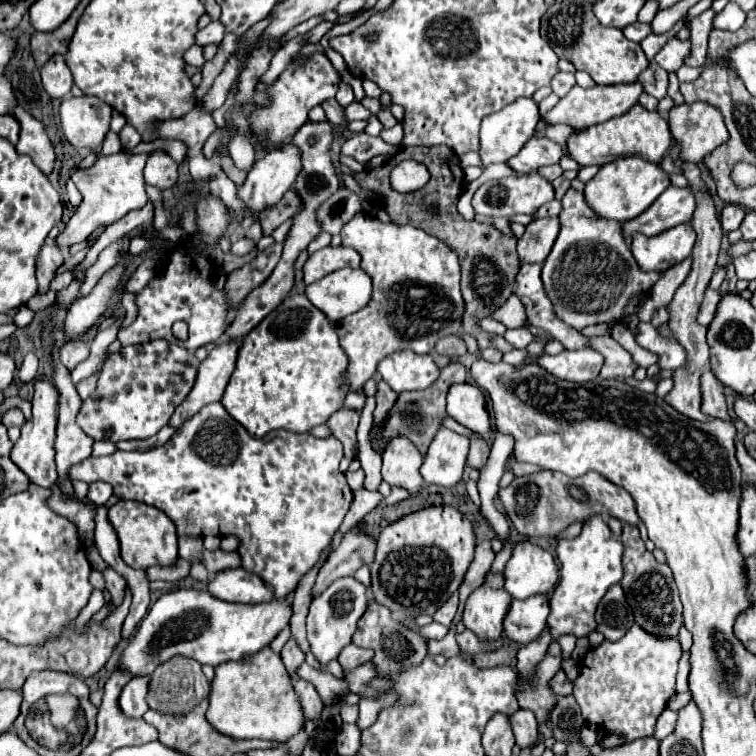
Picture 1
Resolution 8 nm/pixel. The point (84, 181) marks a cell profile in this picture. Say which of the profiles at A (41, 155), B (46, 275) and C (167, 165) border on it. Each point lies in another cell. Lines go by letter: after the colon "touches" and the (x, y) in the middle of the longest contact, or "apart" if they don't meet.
A: apart
B: touches (61, 248)
C: touches (143, 170)

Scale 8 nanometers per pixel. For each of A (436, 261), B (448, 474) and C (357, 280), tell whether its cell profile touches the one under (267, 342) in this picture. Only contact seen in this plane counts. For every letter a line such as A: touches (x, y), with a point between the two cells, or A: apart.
A: touches (346, 355)
B: apart
C: touches (318, 309)

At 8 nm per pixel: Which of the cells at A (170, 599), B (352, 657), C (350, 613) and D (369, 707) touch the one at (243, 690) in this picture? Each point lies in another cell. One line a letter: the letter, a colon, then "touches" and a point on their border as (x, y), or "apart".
A: touches (242, 660)
B: apart
C: apart
D: apart

